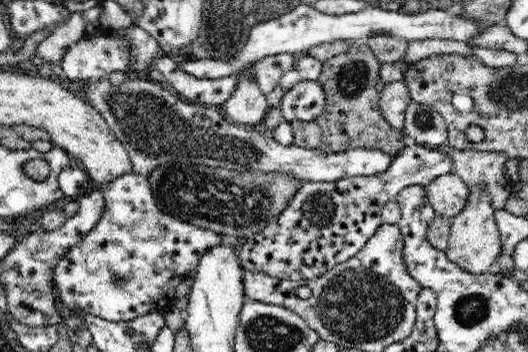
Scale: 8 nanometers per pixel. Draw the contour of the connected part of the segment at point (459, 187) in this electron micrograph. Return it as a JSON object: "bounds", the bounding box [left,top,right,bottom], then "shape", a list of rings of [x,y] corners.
{"bounds":[423,172,470,219],"shape":[[[455,172],[438,176],[423,188],[437,216],[453,219],[468,203],[470,188]]]}

